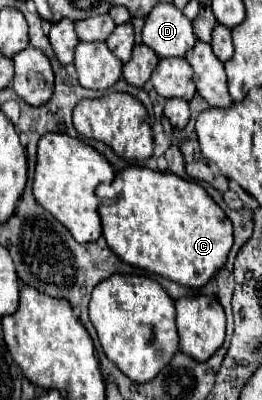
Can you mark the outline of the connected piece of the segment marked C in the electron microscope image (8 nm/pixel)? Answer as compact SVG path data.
M131 165L117 173L111 183L99 185L97 197L103 237L107 239L109 249L125 263L163 275L185 287L205 285L215 275L215 271L225 265L225 259L233 245L233 225L229 223L225 211L209 197L209 193L201 185L185 181L169 171L163 173L149 167Z

